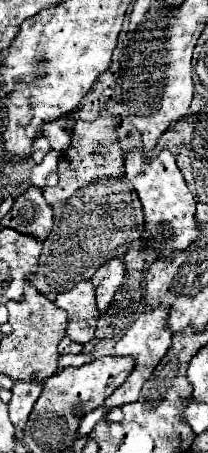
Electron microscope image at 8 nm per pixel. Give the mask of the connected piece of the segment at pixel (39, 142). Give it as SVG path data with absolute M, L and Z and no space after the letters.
M38 137L38 139L34 141L34 153L32 153L32 159L34 159L36 163L42 163L44 155L46 155L50 149L52 149L52 147L50 147L50 141L48 141L46 137Z

